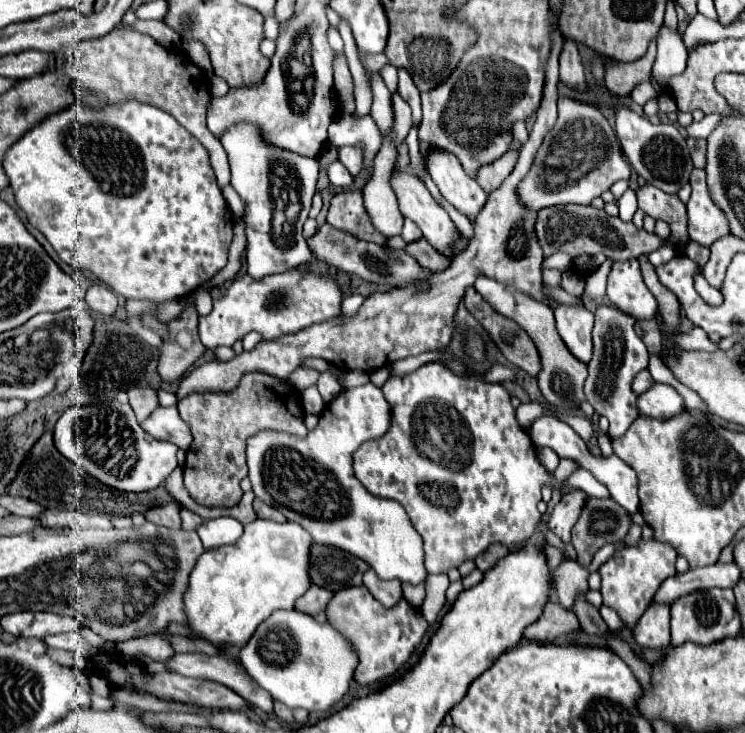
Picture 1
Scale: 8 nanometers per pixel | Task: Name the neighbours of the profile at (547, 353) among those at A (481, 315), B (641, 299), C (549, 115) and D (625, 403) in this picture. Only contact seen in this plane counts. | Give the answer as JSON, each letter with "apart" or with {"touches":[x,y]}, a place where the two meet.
{"A":{"touches":[513,321]},"B":"apart","C":{"touches":[512,286]},"D":{"touches":[584,383]}}

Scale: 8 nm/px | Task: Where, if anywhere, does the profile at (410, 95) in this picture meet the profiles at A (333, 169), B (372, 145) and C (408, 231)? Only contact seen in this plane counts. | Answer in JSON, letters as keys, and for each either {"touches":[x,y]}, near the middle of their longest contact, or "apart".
{"A":"apart","B":"apart","C":"apart"}

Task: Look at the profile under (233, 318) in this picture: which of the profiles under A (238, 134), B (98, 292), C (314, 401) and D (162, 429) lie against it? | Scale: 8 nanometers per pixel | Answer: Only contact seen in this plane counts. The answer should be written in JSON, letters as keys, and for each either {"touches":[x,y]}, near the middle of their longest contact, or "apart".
{"A":{"touches":[274,274]},"B":"apart","C":"apart","D":"apart"}

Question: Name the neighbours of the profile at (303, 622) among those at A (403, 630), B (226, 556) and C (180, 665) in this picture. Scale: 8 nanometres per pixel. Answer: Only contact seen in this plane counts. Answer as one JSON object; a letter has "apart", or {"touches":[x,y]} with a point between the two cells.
{"A":{"touches":[348,642]},"B":{"touches":[261,622]},"C":{"touches":[259,685]}}

